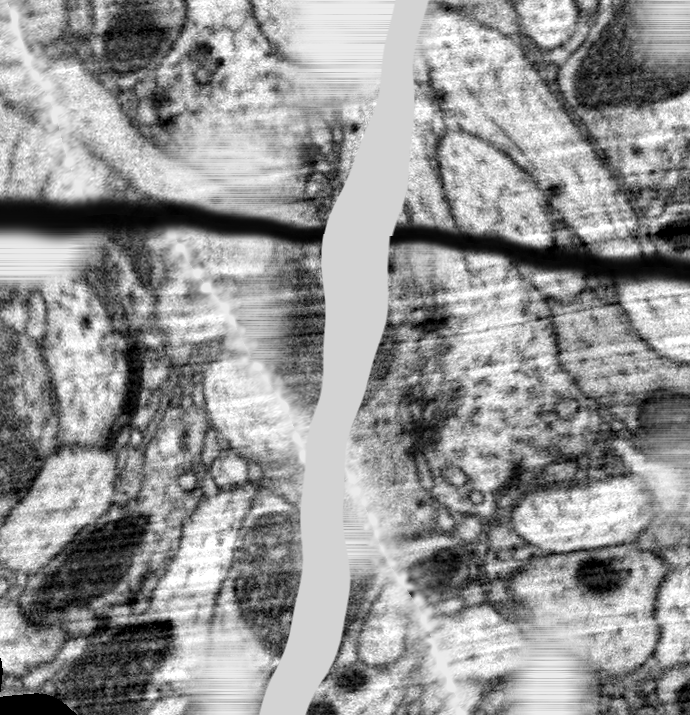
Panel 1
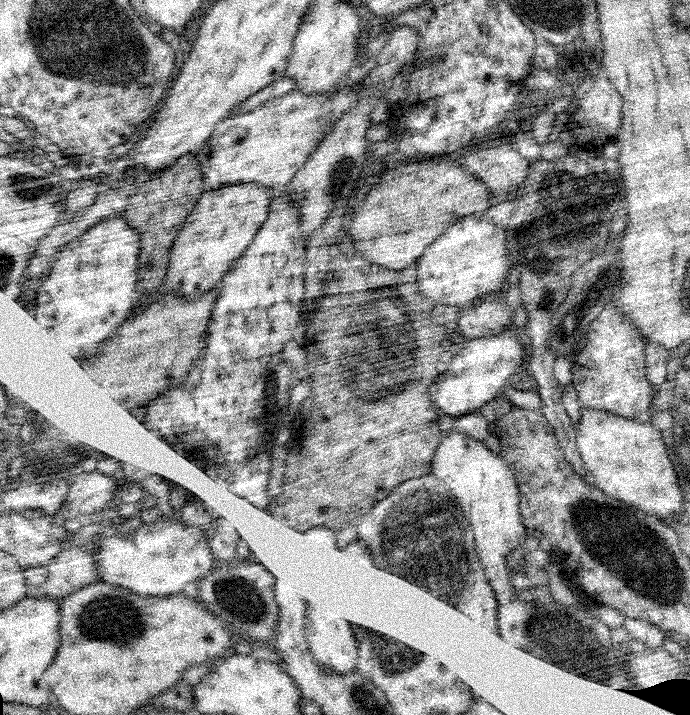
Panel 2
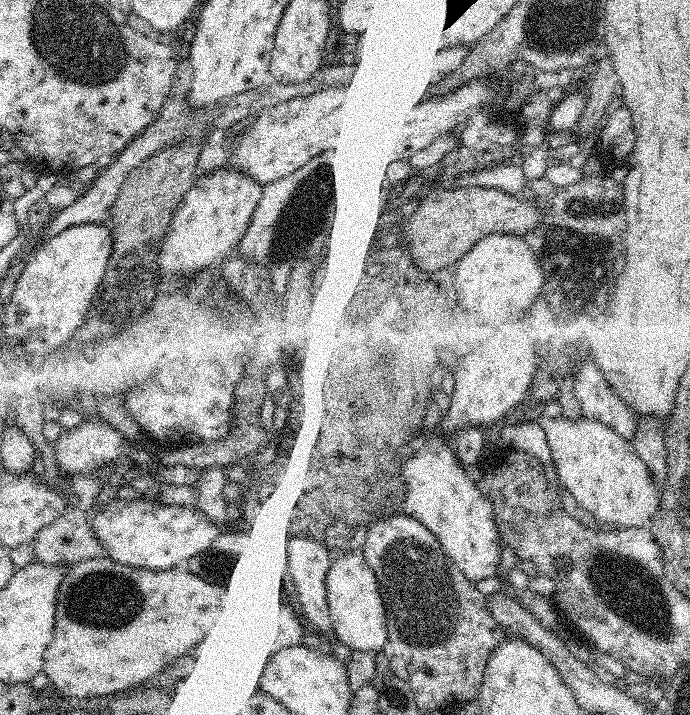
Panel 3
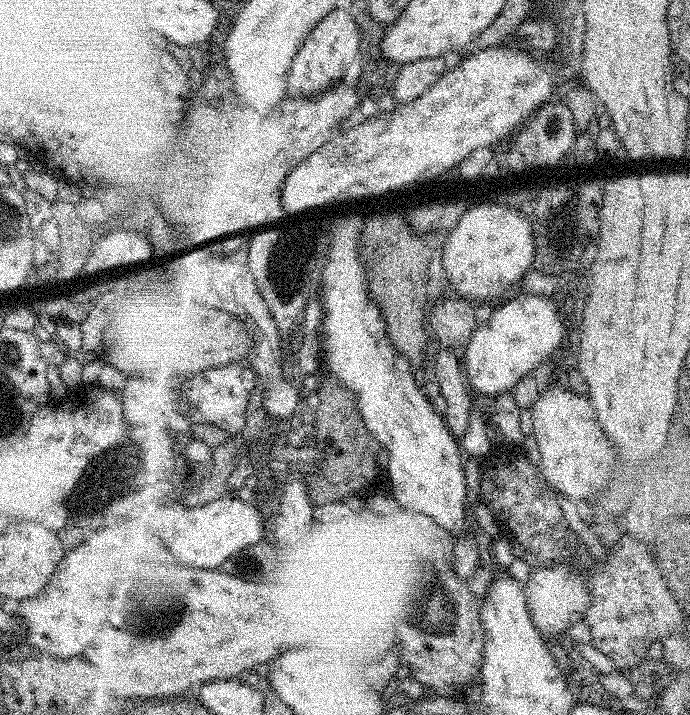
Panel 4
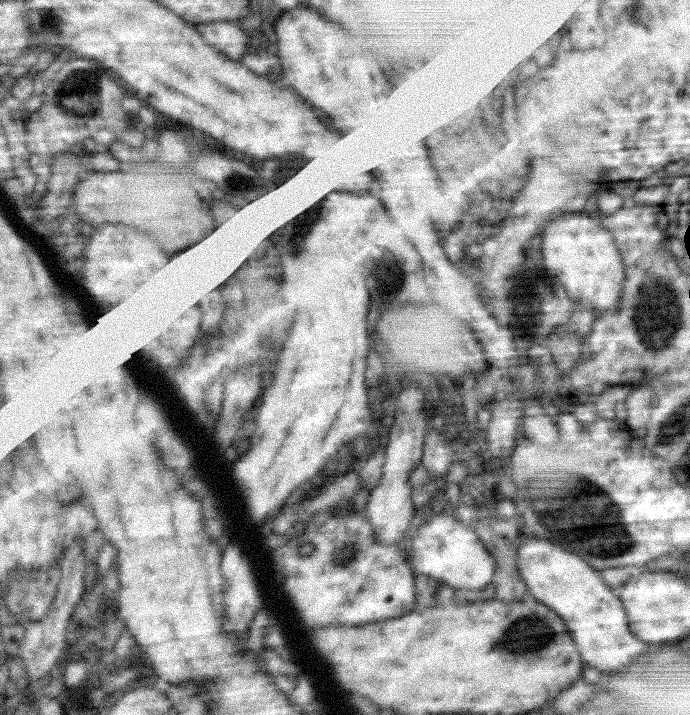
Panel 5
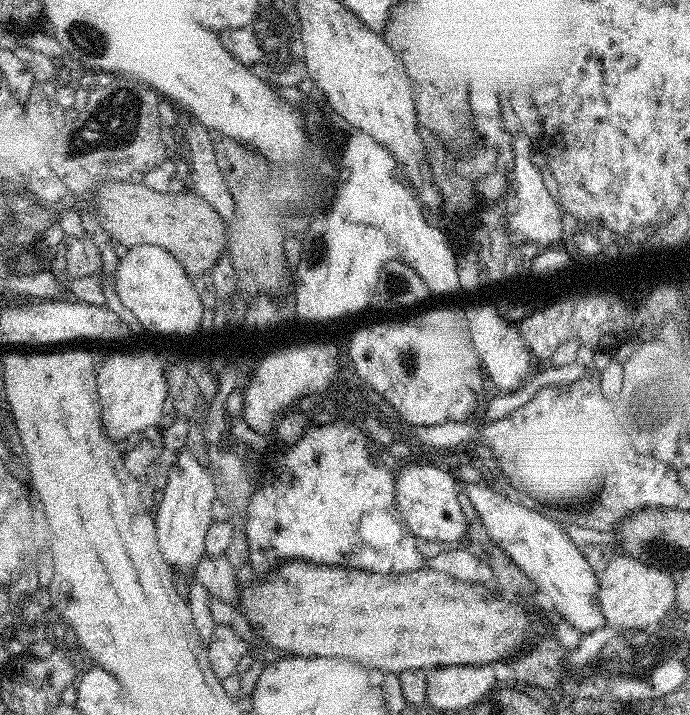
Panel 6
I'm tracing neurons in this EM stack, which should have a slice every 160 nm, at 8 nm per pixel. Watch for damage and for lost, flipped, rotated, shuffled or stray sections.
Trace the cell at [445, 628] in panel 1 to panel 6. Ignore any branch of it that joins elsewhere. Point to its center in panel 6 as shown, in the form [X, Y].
[297, 698]

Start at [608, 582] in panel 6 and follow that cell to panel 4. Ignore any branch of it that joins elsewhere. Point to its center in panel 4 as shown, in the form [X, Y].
[17, 565]

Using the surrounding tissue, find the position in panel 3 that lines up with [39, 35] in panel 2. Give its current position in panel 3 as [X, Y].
[32, 41]

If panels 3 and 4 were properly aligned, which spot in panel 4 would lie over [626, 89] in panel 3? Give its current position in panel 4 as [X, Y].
[600, 115]

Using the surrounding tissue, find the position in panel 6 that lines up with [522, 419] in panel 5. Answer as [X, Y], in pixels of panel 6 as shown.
[510, 388]

